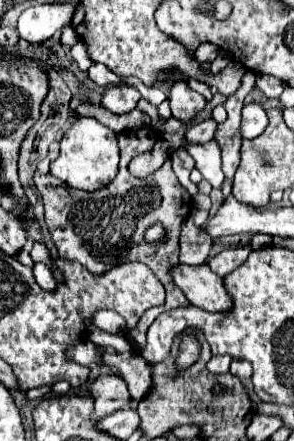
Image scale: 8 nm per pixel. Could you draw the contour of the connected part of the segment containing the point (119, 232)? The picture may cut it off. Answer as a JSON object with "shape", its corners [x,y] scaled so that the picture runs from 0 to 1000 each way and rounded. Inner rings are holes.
{"shape":[[[476,290],[449,299],[401,299],[395,317],[408,331],[408,381],[381,417],[361,417],[354,426],[333,426],[327,435],[259,435],[218,426],[204,408],[190,408],[177,395],[143,395],[116,390],[116,417],[143,444],[150,476],[156,476],[156,508],[170,522],[170,535],[197,562],[204,585],[224,590],[259,590],[286,599],[313,621],[347,621],[374,612],[388,599],[469,590],[490,594],[531,630],[558,644],[565,653],[565,685],[551,698],[510,698],[490,707],[463,744],[442,753],[442,766],[463,776],[463,794],[476,794],[497,780],[497,748],[524,730],[524,721],[565,703],[639,694],[646,685],[619,667],[619,658],[585,639],[571,612],[605,599],[605,535],[612,535],[612,512],[639,494],[653,476],[653,444],[639,431],[605,413],[578,358],[517,390],[497,408],[476,408],[435,390],[435,367],[463,349],[517,345],[531,317],[544,304],[510,290]],[[551,503],[558,517],[571,522],[571,540],[551,549],[503,553],[490,549],[490,522],[524,508]]]}

